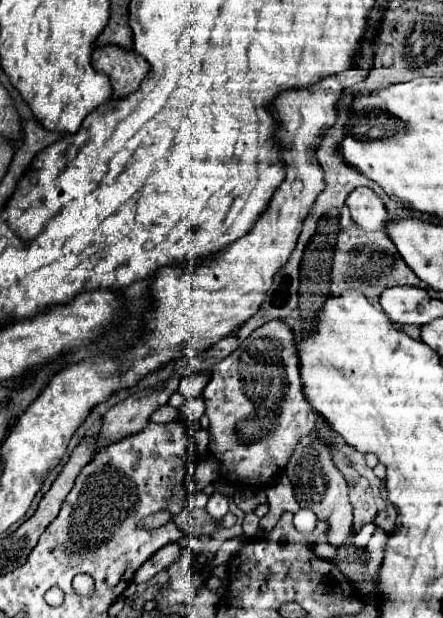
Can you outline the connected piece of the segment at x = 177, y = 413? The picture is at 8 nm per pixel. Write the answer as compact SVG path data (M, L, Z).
M163 405L151 415L153 423L171 423L171 421L177 421L177 419L181 419L181 409L171 407L171 405Z

